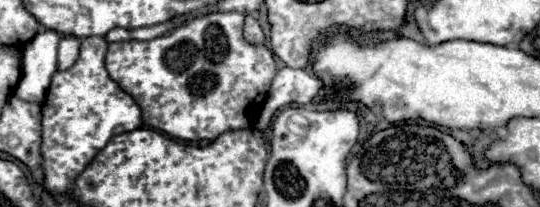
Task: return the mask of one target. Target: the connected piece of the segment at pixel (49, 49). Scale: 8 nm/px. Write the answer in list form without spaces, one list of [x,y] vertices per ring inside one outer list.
[[[40,30],[30,44],[24,46],[22,78],[16,86],[16,96],[28,102],[42,104],[46,98],[46,88],[56,72],[56,50],[60,34],[54,30]]]

